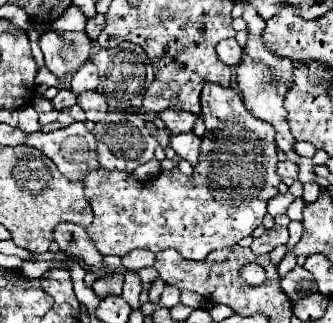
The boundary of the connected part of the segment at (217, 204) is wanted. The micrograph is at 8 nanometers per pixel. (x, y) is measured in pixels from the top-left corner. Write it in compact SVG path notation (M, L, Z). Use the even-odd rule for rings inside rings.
M206 83L202 89L202 119L206 123L206 133L202 141L212 141L210 147L200 149L198 165L194 165L192 177L172 177L175 170L162 170L150 181L139 181L132 173L124 171L90 171L84 179L84 197L92 205L94 221L86 229L88 237L94 241L100 255L124 257L132 249L164 251L176 249L186 259L200 261L214 249L232 247L240 237L252 235L252 231L262 225L266 215L266 203L278 193L280 177L276 173L278 147L274 143L272 125L256 119L244 109L244 103L236 91L230 87L220 87L216 83Z

